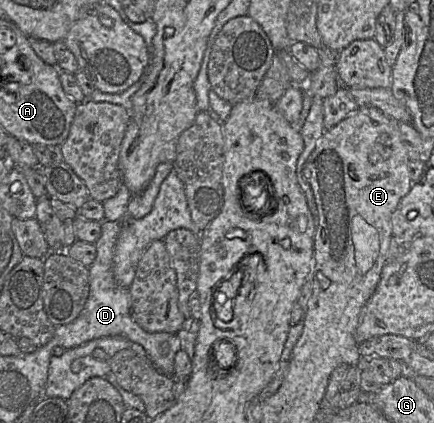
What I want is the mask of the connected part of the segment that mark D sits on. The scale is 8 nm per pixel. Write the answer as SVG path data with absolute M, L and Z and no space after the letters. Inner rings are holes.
M125 219L101 221L101 234L94 243L96 256L88 267L89 295L79 316L72 322L60 325L55 329L55 340L52 347L61 346L71 349L81 344L105 336L123 336L133 343L140 344L154 367L167 376L174 376L174 359L176 353L181 349L181 341L178 334L166 332L149 333L137 324L130 314L130 291L129 288L117 284L113 274L113 255L118 235ZM168 342L170 350L164 356L161 344Z

